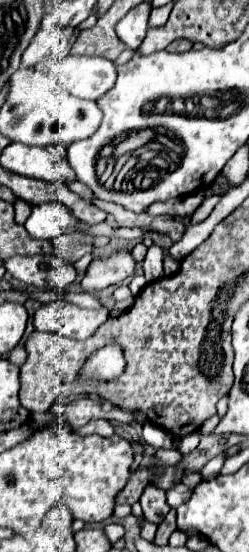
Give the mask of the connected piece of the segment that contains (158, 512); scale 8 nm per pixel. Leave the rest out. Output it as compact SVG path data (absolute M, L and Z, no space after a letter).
M147 484L147 488L141 494L141 506L143 506L145 520L159 524L165 518L165 514L169 512L169 504L165 500L165 490L161 490L153 484Z

